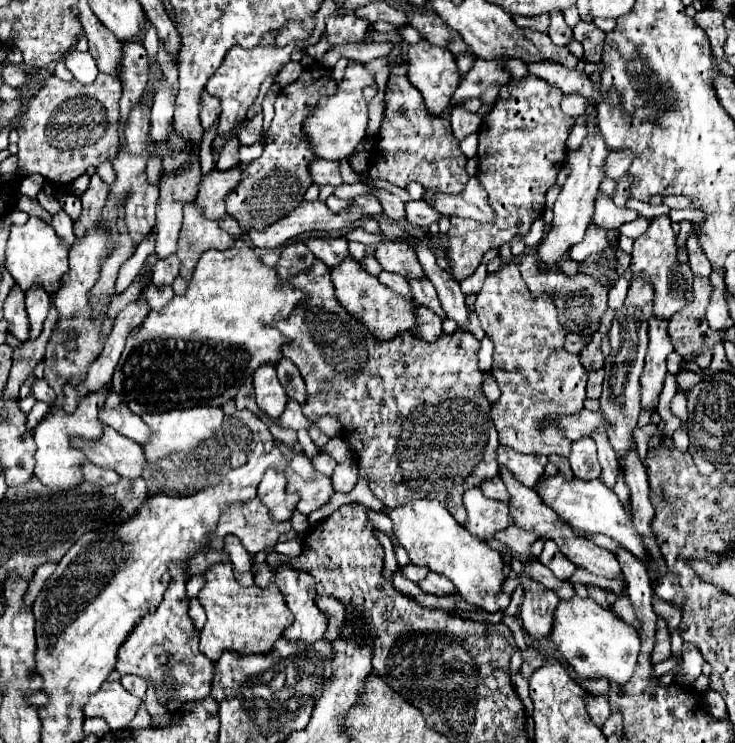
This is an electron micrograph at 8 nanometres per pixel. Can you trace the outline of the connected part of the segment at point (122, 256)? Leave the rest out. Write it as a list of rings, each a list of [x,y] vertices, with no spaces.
[[[123,234],[121,236],[121,244],[119,244],[119,252],[115,252],[111,258],[105,260],[105,266],[101,270],[101,278],[95,284],[95,288],[91,290],[93,316],[99,316],[99,314],[103,314],[107,310],[107,304],[109,304],[109,300],[115,294],[115,278],[117,278],[117,272],[119,272],[121,264],[129,258],[131,248],[135,248],[131,244],[135,244],[135,242],[129,240],[127,234]]]

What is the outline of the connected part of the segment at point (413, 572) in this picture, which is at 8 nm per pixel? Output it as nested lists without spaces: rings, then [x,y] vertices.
[[[407,564],[407,566],[403,568],[403,574],[405,574],[409,580],[413,580],[413,582],[421,582],[429,572],[431,572],[431,570],[427,570],[425,566],[415,566],[415,564]]]

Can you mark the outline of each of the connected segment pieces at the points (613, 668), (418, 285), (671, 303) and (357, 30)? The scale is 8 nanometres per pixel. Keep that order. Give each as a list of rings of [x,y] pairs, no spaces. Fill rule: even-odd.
[[[575,596],[557,604],[553,640],[567,664],[581,678],[607,678],[611,684],[623,686],[635,672],[639,656],[639,636],[635,628],[625,624],[613,610],[601,608],[591,598]]]
[[[419,278],[419,280],[407,280],[409,282],[409,286],[411,286],[411,292],[413,292],[413,298],[415,298],[415,302],[417,304],[423,304],[423,306],[427,306],[427,308],[431,308],[431,310],[435,310],[437,314],[441,314],[441,318],[445,318],[445,312],[443,312],[443,308],[441,308],[441,304],[439,304],[439,298],[437,298],[437,292],[435,292],[435,288],[431,286],[431,282],[429,282],[429,278]]]
[[[657,216],[649,222],[649,228],[635,240],[633,244],[633,272],[643,272],[653,288],[653,314],[657,318],[671,318],[675,312],[679,312],[687,300],[693,296],[693,272],[689,266],[679,266],[677,262],[677,248],[675,248],[675,232],[671,228],[669,216]]]
[[[353,12],[341,16],[329,16],[327,30],[325,30],[329,46],[335,48],[351,42],[361,42],[367,32],[367,24],[369,22],[365,18],[357,18]]]

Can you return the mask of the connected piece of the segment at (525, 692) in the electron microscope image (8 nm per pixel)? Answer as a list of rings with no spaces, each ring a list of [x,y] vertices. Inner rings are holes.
[[[517,674],[517,676],[513,676],[513,686],[515,686],[515,690],[517,690],[517,694],[519,694],[519,698],[521,698],[527,714],[529,714],[533,710],[533,702],[529,698],[529,682]]]

